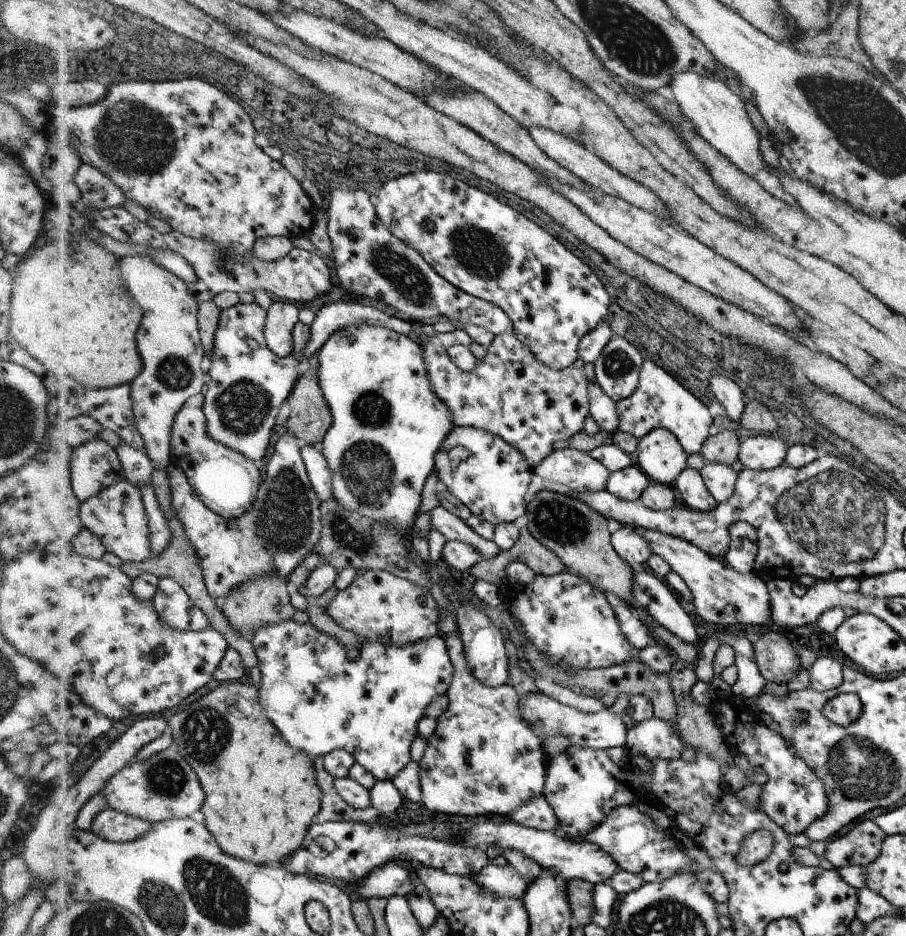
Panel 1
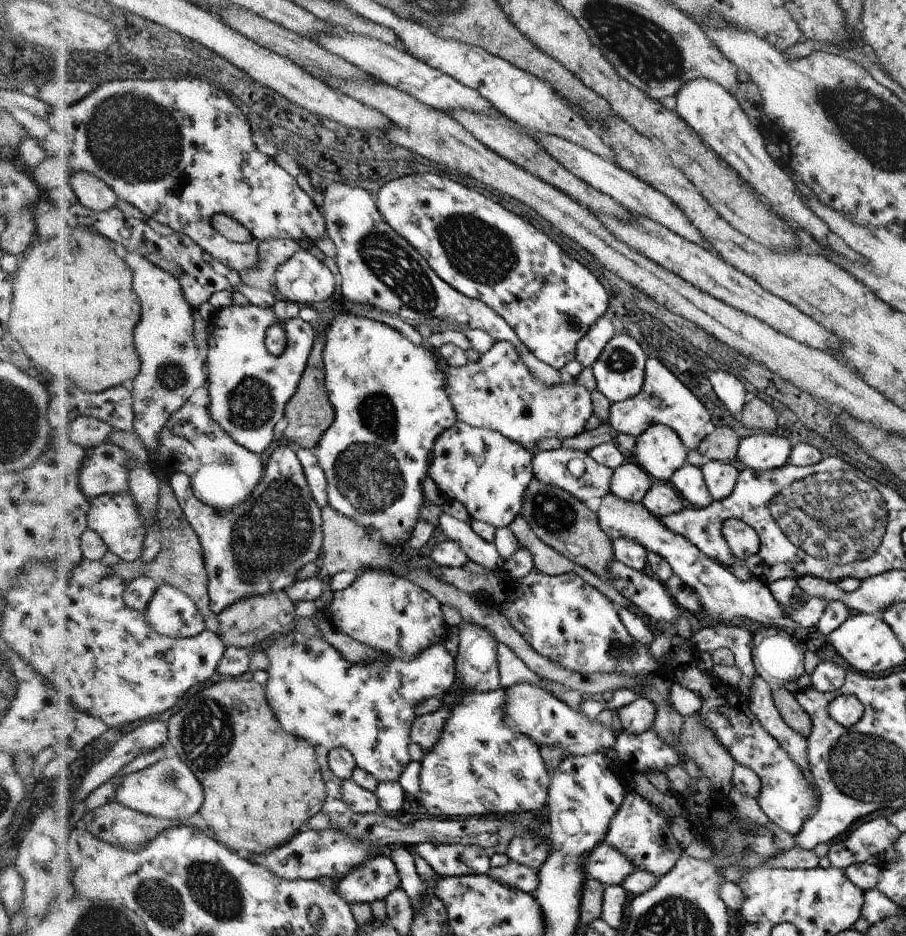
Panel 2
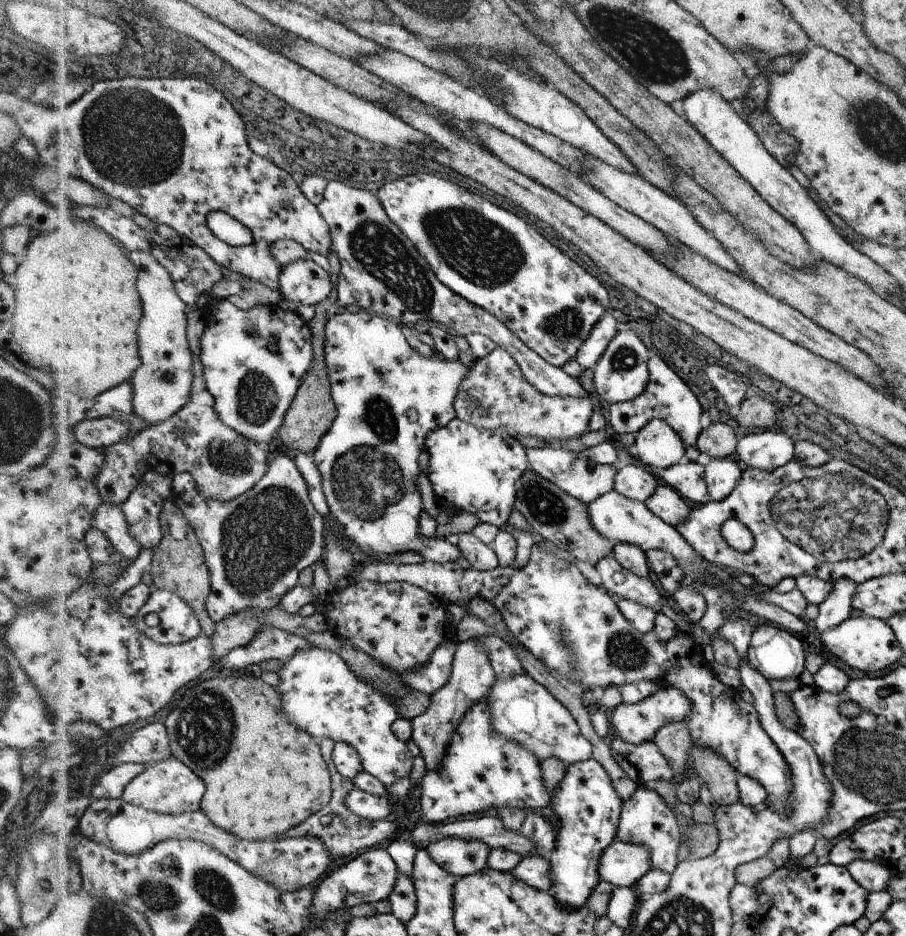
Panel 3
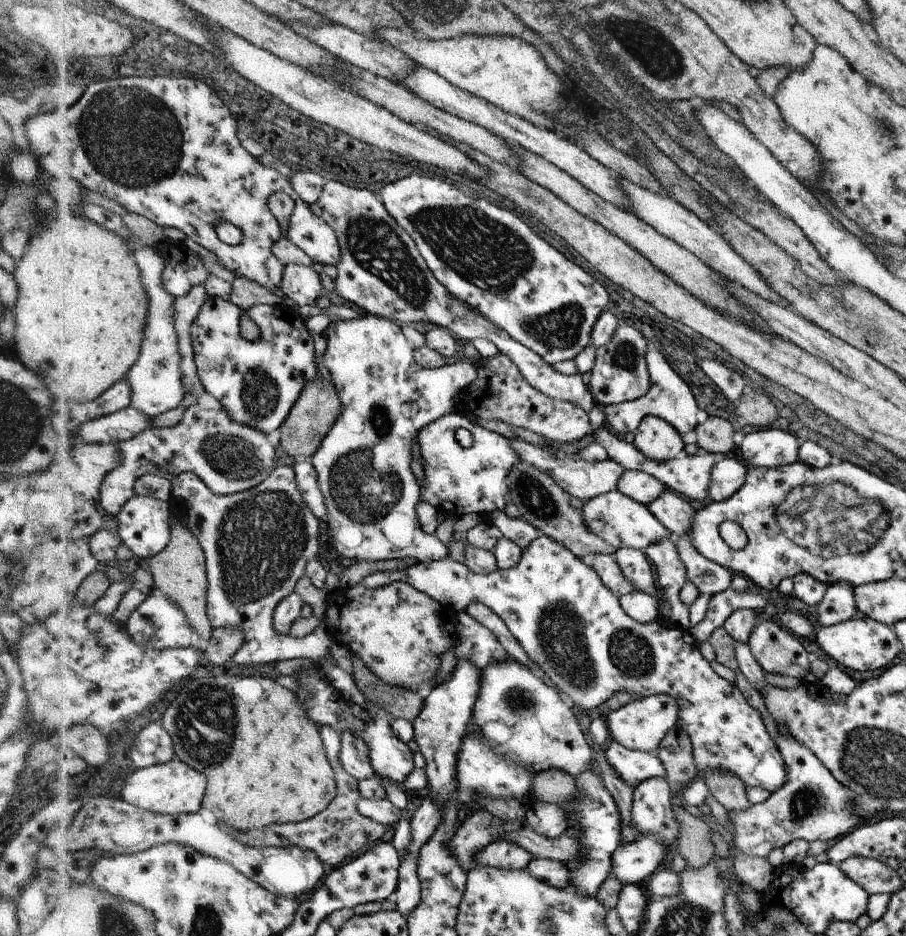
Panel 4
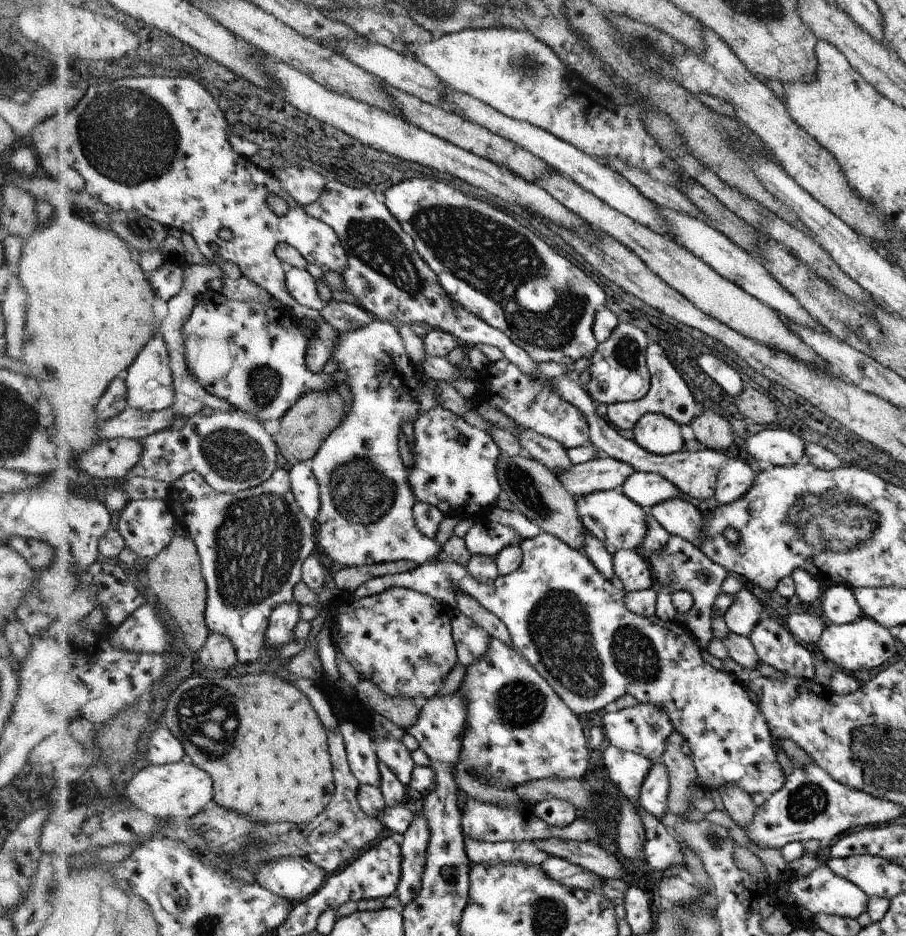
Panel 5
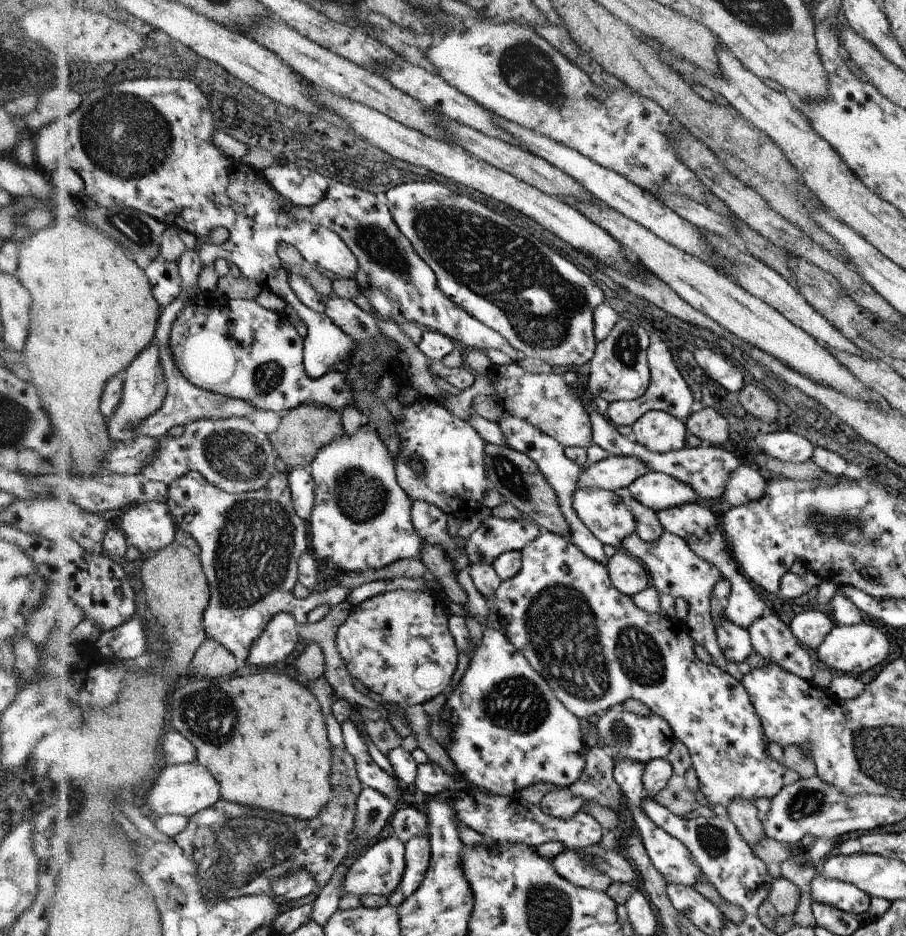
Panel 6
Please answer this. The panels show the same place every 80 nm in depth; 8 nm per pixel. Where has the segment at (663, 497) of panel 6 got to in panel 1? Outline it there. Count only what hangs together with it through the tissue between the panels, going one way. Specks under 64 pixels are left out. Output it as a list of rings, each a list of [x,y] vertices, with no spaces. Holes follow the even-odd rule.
[[[627,466],[619,471],[610,473],[605,490],[619,499],[635,501],[641,498],[642,493],[652,480],[638,466]]]

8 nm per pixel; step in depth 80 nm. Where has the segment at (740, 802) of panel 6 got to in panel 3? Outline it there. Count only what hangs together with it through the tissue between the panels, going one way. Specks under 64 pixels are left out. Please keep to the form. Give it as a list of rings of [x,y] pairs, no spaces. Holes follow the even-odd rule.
[[[694,740],[690,754],[691,768],[706,782],[716,803],[727,807],[740,802],[741,794],[737,783],[739,774],[729,762],[709,748],[698,747]]]

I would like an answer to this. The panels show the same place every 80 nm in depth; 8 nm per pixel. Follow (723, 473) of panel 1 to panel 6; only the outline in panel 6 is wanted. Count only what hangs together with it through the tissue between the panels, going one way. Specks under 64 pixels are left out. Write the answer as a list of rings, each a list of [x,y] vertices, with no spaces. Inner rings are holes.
[[[740,464],[726,484],[725,494],[722,496],[726,502],[734,506],[748,504],[752,500],[760,500],[766,492],[766,480],[754,465]]]

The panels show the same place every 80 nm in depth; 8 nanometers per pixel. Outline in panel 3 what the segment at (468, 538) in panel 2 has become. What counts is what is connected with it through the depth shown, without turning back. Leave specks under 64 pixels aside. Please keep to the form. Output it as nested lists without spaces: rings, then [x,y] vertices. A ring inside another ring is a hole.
[[[472,532],[460,533],[457,547],[461,550],[464,563],[479,571],[491,571],[499,566],[496,553],[490,546],[478,540]]]

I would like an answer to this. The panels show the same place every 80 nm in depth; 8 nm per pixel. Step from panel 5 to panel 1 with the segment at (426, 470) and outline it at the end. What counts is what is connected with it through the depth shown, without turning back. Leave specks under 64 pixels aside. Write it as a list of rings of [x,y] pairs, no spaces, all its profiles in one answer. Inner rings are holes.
[[[454,426],[437,452],[434,472],[450,494],[465,504],[472,515],[494,526],[514,523],[528,510],[526,492],[532,481],[533,466],[517,448],[487,430]]]

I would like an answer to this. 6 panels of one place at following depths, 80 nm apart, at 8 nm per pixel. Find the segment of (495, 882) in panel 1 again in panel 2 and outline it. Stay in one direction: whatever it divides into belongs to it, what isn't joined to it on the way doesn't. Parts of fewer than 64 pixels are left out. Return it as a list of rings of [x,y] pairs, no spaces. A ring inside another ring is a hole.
[[[512,861],[503,867],[492,867],[487,874],[527,893],[533,893],[539,885],[539,869],[516,861]]]

